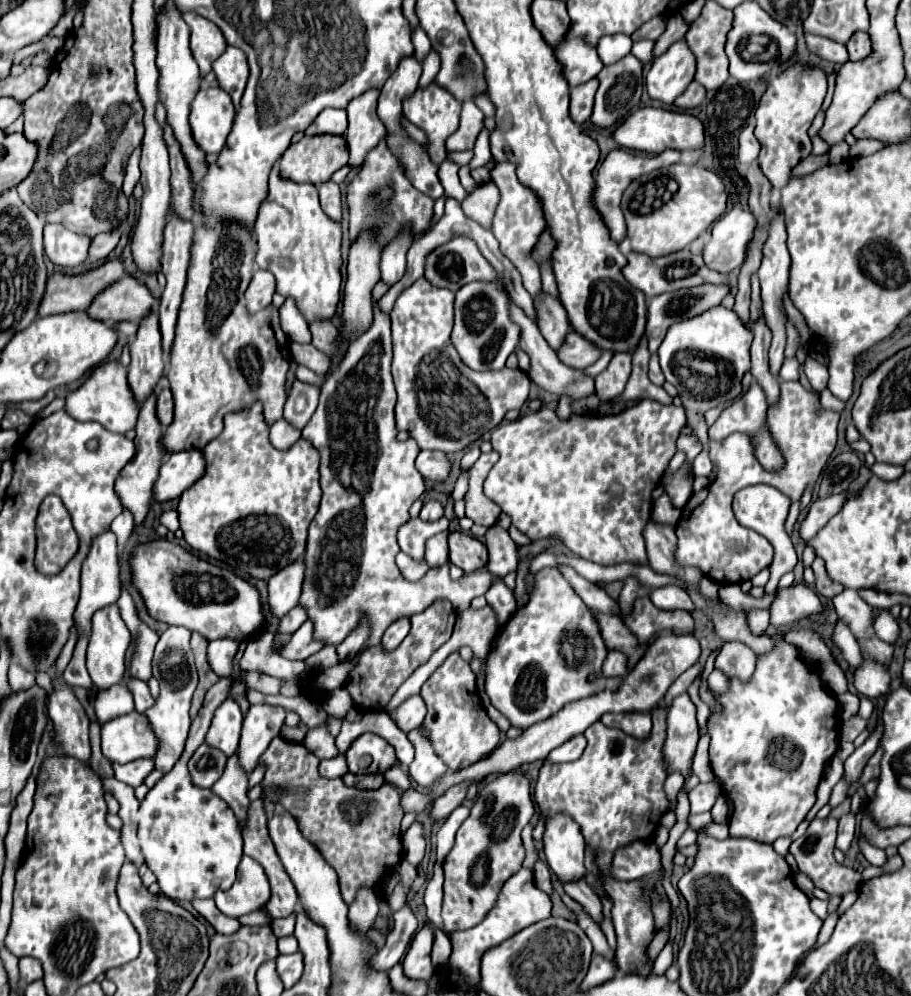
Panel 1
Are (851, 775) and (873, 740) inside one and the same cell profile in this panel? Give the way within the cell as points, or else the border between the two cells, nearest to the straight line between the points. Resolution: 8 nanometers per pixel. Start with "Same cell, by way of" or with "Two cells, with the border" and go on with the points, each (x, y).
Same cell, by way of (857, 757)

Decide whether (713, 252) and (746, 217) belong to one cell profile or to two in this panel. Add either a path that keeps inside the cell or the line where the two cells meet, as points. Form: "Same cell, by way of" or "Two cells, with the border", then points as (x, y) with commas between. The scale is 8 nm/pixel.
Same cell, by way of (721, 240)

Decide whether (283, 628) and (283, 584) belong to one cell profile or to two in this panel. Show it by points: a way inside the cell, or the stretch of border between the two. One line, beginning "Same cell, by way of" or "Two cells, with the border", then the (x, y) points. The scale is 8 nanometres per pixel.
Two cells, with the border (281, 621), (284, 619), (284, 616), (286, 616), (286, 614), (290, 612), (290, 610), (293, 610), (297, 605), (299, 605)

